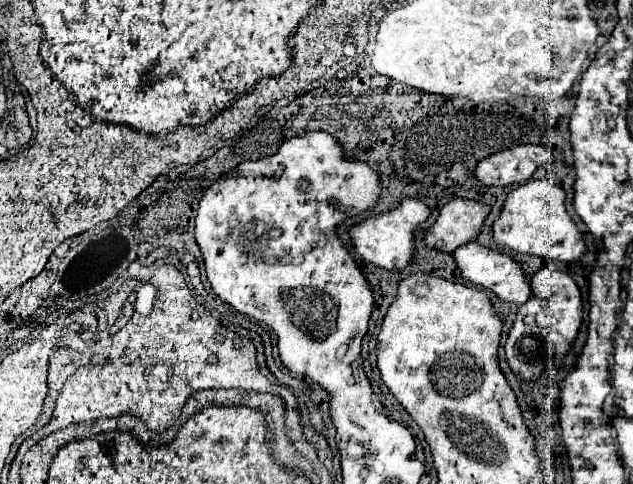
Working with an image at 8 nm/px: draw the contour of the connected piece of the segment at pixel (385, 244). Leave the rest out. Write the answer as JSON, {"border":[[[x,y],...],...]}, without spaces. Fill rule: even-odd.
{"border":[[[404,198],[398,208],[390,210],[386,214],[380,214],[378,218],[364,220],[362,224],[350,228],[350,238],[354,242],[356,254],[360,254],[362,260],[366,260],[366,262],[370,262],[370,264],[374,264],[378,268],[390,270],[390,272],[406,270],[408,266],[412,266],[414,252],[416,252],[414,230],[418,226],[422,226],[422,222],[428,216],[430,216],[430,208],[426,204],[422,204],[416,198]]]}

